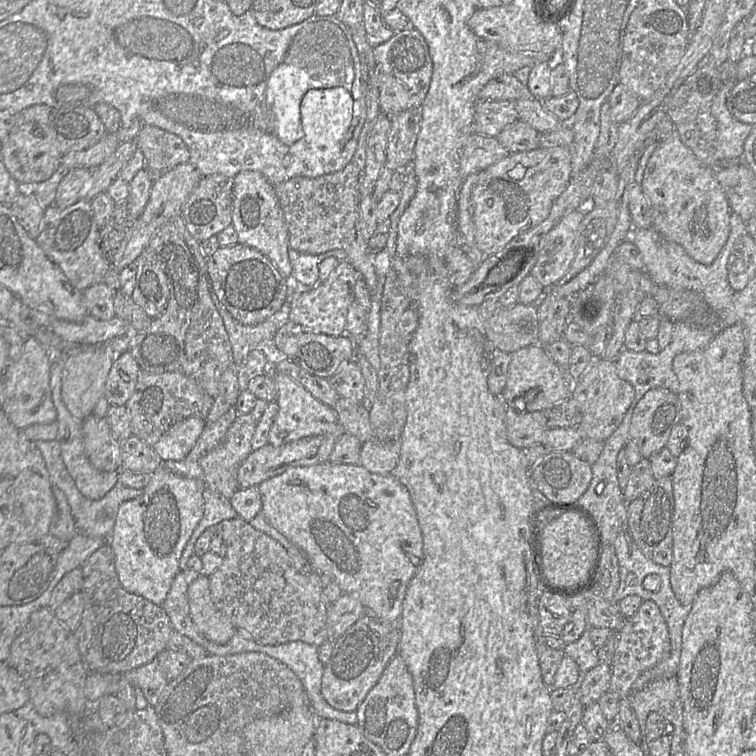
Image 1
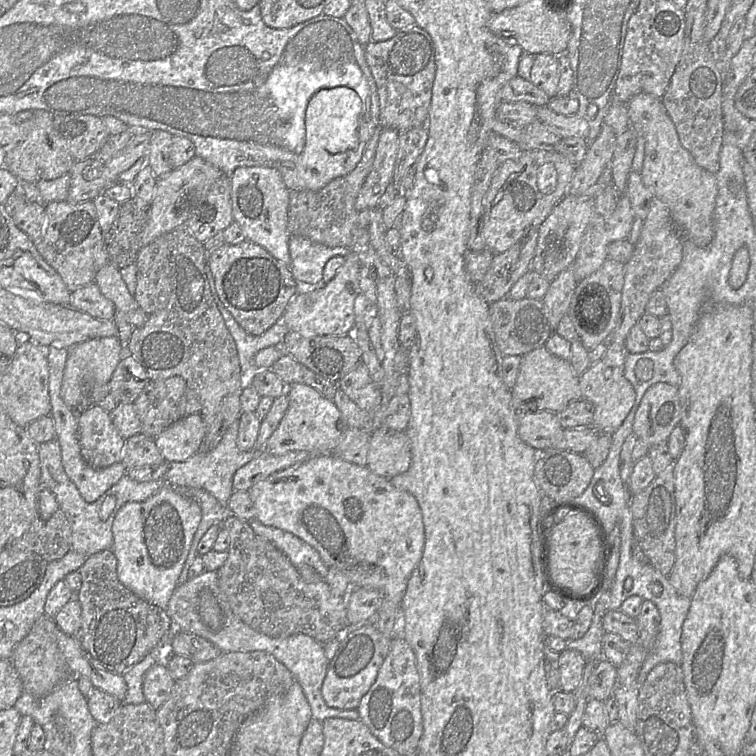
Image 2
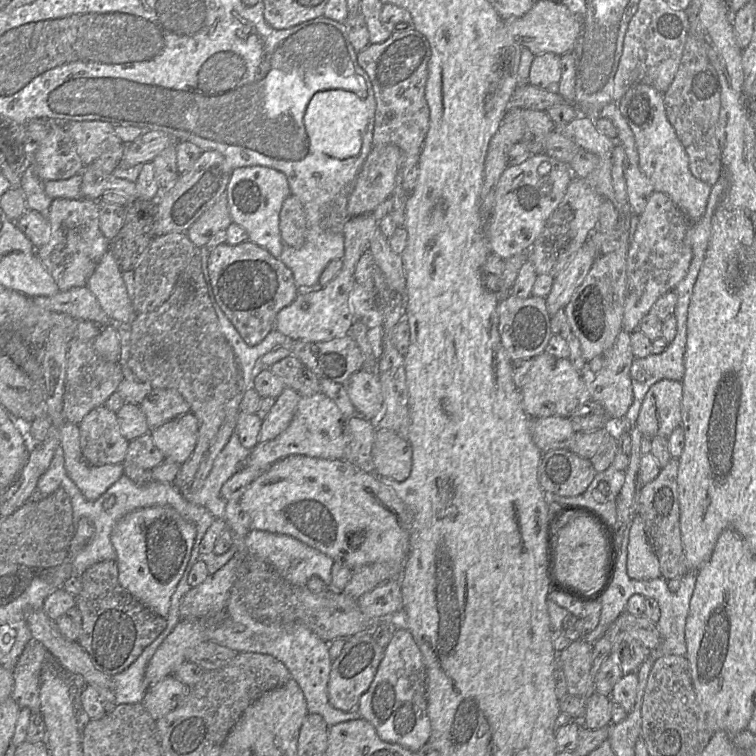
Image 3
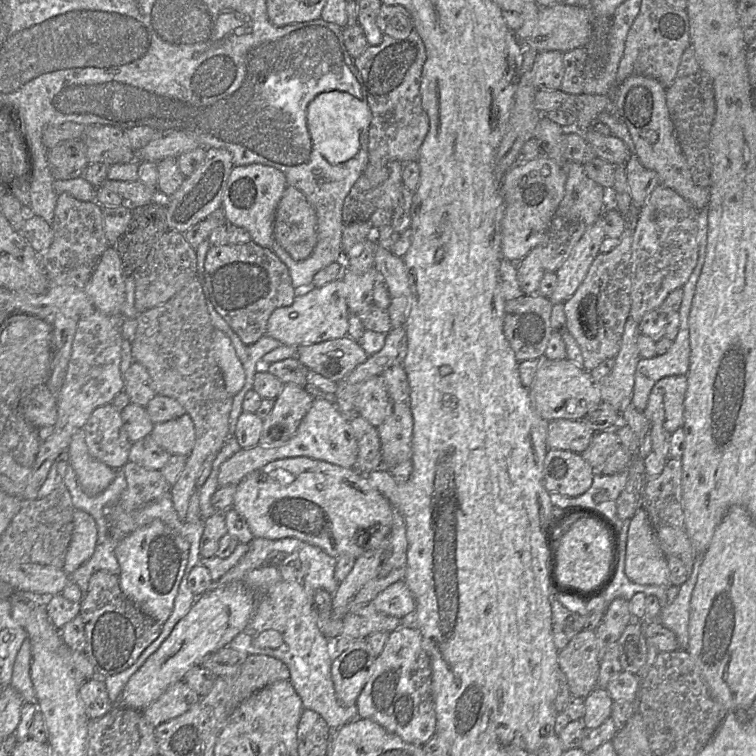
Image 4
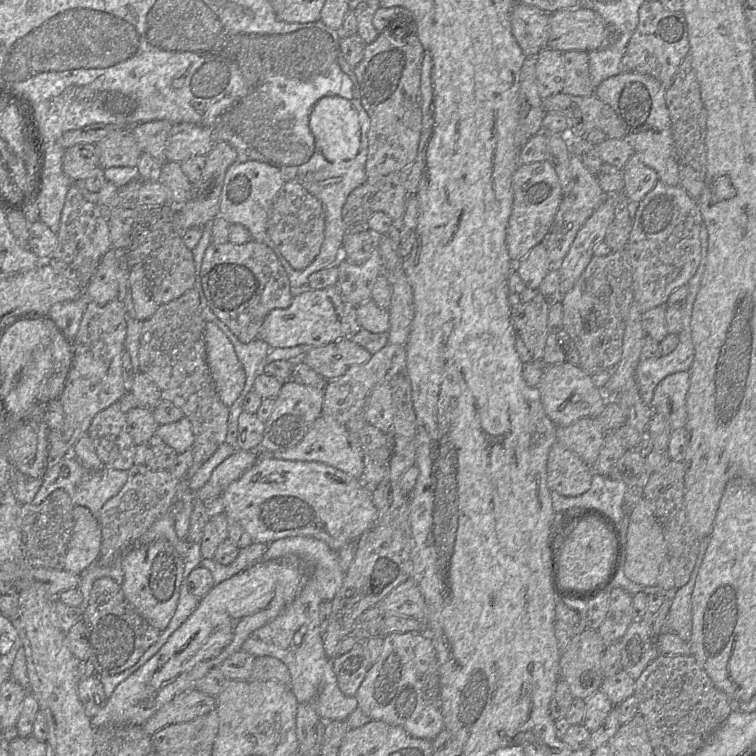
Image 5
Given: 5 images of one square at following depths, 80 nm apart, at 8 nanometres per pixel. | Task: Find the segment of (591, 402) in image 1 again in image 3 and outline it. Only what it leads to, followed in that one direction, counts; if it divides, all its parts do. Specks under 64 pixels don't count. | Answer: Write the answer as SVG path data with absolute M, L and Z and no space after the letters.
M622 329L612 347L603 352L606 358L603 367L594 375L589 375L588 372L583 374L587 377L591 400L599 403L605 409L608 417L612 420L623 419L633 402L630 368L635 357L632 353L630 334L631 333Z

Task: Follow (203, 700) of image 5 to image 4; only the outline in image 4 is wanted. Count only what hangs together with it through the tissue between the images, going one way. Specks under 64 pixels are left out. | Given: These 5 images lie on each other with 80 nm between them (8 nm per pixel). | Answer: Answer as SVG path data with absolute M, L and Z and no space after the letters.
M182 680L168 687L156 701L142 712L145 719L156 728L161 723L184 714L200 698L201 696Z

